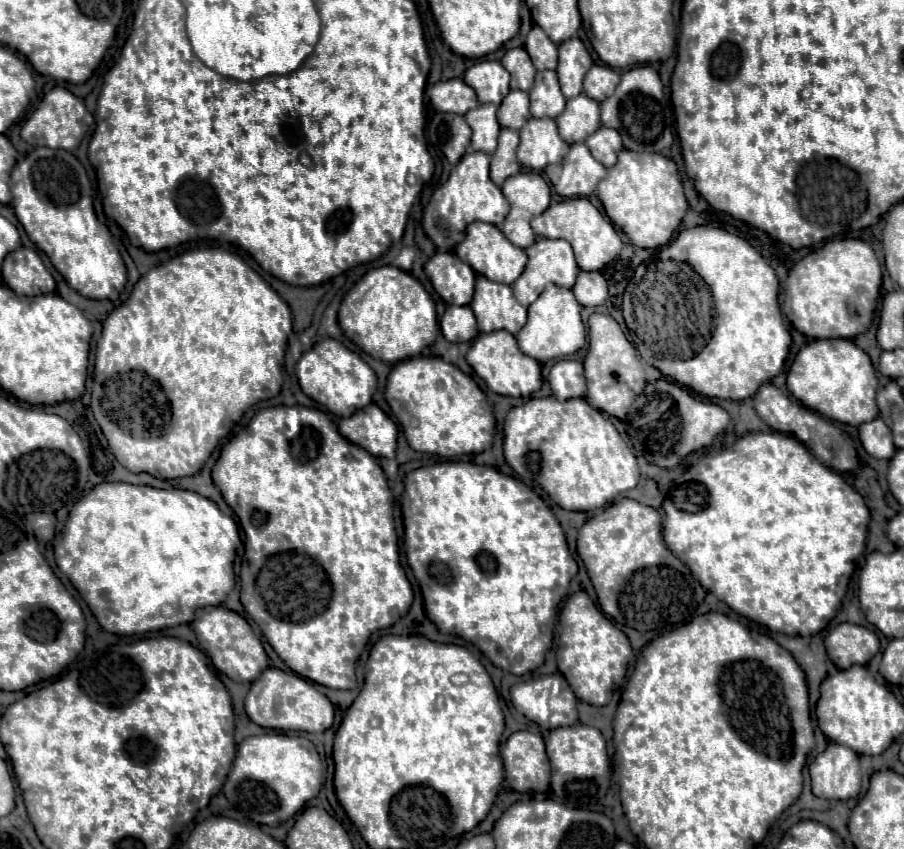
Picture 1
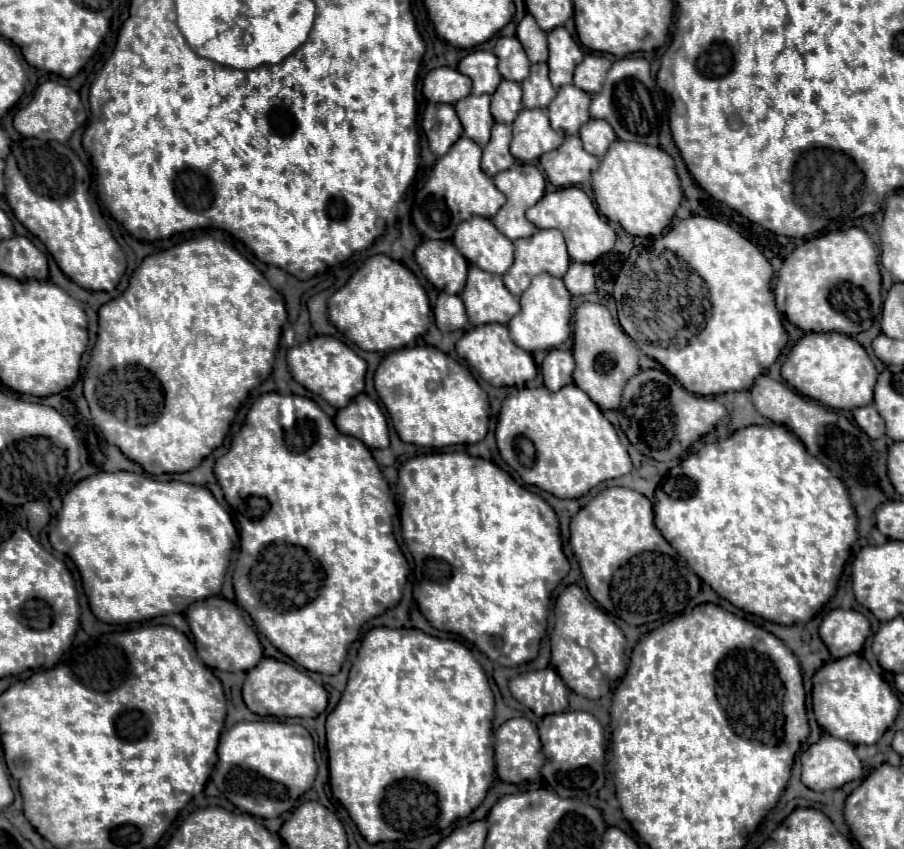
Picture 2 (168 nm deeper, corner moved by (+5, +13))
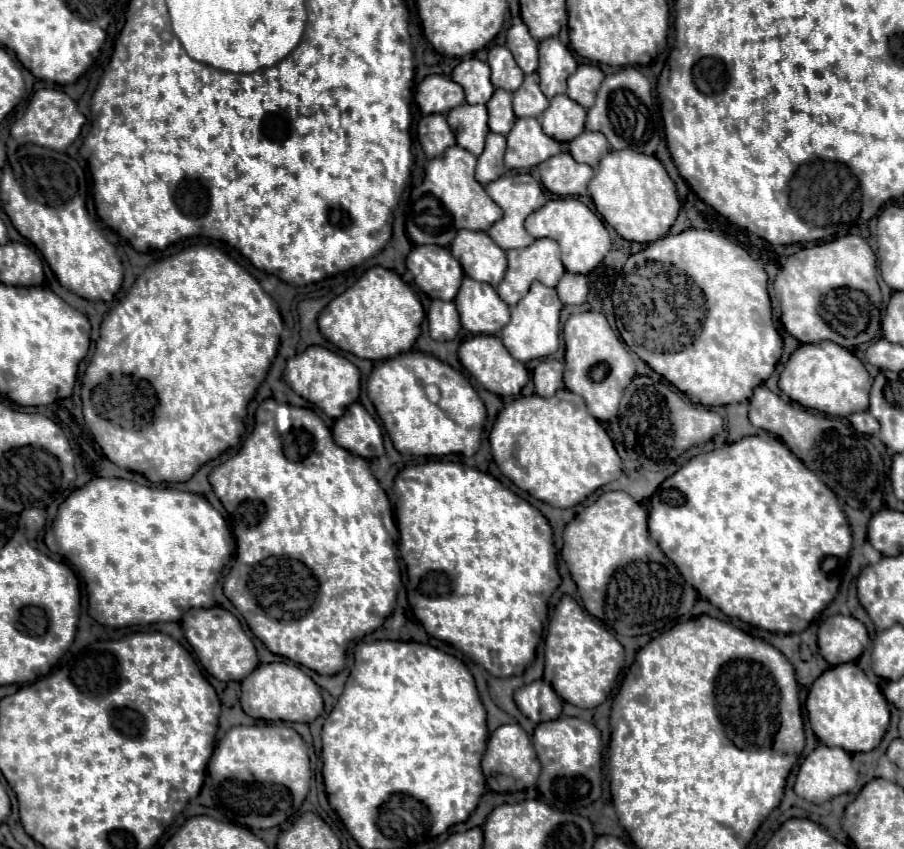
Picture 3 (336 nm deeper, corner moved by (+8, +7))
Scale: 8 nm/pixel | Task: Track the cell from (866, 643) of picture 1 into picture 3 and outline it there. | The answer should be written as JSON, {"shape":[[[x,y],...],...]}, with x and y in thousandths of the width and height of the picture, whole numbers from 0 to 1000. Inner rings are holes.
{"shape":[[[921,724],[906,736],[906,769],[917,783],[948,779],[959,757],[957,736],[941,724]]]}

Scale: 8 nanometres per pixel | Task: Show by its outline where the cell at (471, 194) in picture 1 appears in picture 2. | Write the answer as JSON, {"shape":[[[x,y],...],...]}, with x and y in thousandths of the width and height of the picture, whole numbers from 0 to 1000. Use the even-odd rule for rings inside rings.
{"shape":[[[509,161],[498,173],[498,178],[485,187],[478,208],[462,227],[456,246],[458,265],[471,282],[498,282],[507,263],[524,253],[542,258],[560,239],[560,232],[549,223],[544,208],[540,208],[531,199],[531,187],[533,187],[533,176],[529,173],[529,168],[515,161]]]}

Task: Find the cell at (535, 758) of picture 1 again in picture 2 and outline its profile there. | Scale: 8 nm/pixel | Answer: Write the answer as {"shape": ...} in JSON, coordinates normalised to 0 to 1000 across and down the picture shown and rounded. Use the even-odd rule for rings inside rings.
{"shape":[[[573,845],[555,852],[549,863],[549,910],[555,920],[560,922],[577,922],[577,920],[588,920],[597,913],[602,889],[600,889],[600,875],[595,870],[595,859],[588,849]]]}

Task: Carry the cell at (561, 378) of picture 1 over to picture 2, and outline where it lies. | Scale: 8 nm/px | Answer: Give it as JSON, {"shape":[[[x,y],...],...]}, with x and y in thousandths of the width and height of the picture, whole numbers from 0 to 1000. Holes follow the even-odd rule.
{"shape":[[[613,411],[604,418],[600,428],[600,442],[602,442],[602,453],[608,461],[617,461],[619,456],[633,451],[633,439],[635,439],[633,413]]]}

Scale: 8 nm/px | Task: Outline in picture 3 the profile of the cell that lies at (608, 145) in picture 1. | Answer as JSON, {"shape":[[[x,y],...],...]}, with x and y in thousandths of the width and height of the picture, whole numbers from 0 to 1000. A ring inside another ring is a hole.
{"shape":[[[645,154],[640,161],[636,161],[629,168],[629,180],[632,185],[636,185],[636,190],[660,197],[663,187],[674,178],[671,164],[667,161],[667,157],[654,157],[654,154]]]}

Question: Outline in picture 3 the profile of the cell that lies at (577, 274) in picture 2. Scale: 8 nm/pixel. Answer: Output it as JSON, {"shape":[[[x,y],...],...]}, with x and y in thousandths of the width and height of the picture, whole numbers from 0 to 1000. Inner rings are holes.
{"shape":[[[625,322],[614,340],[616,340],[623,359],[643,359],[643,357],[647,357],[649,345],[652,345],[649,326],[634,324],[634,322]]]}

